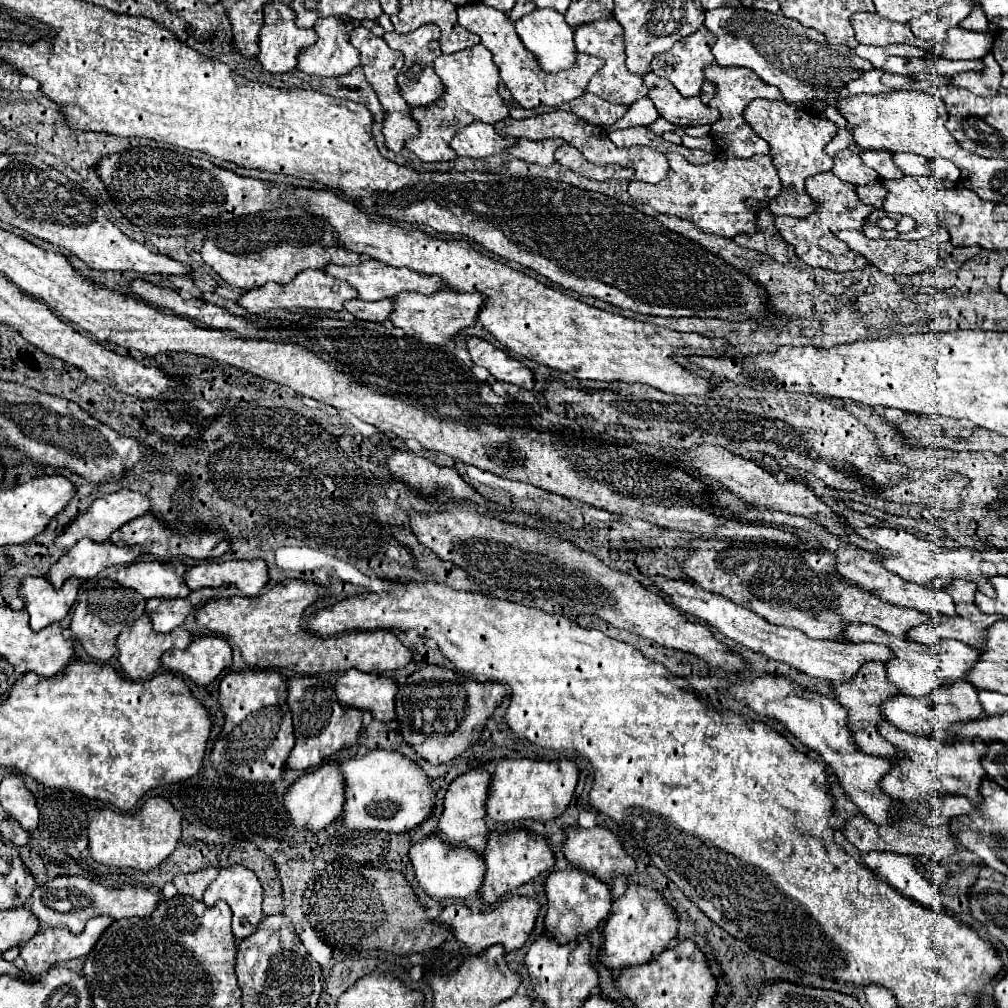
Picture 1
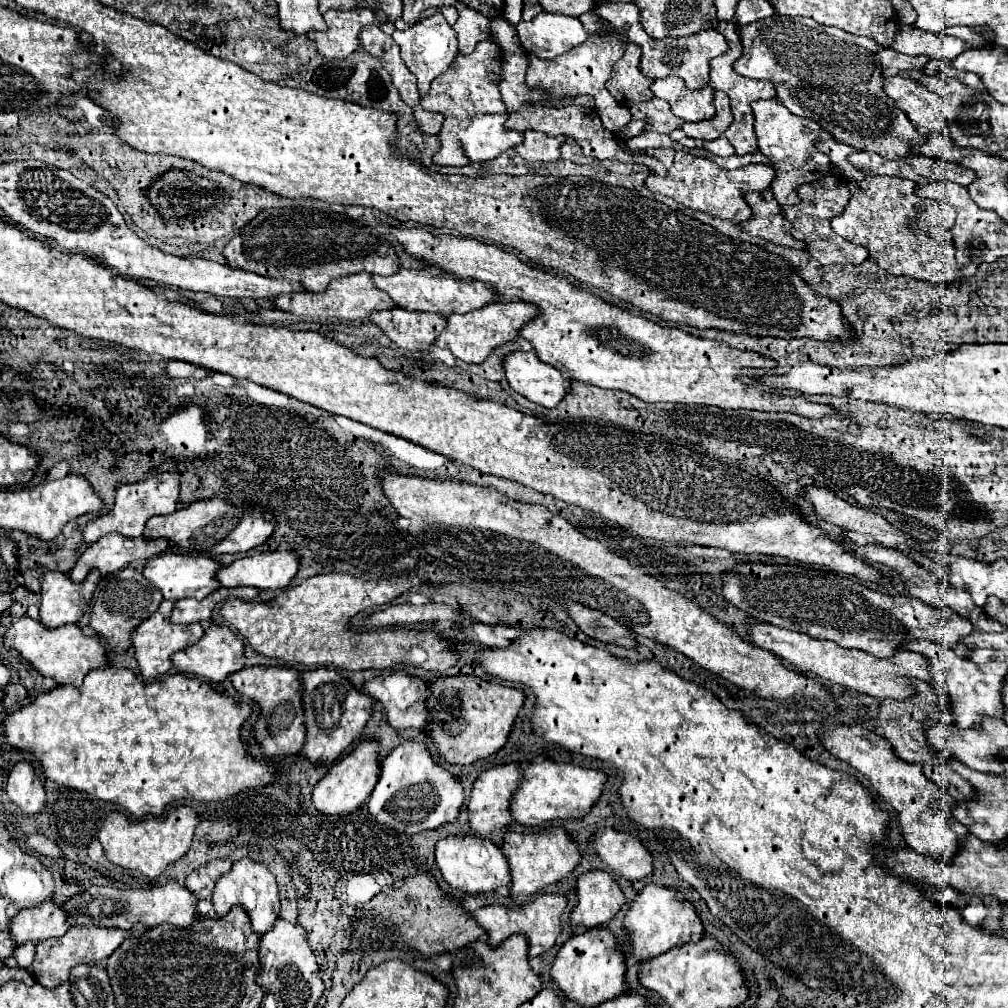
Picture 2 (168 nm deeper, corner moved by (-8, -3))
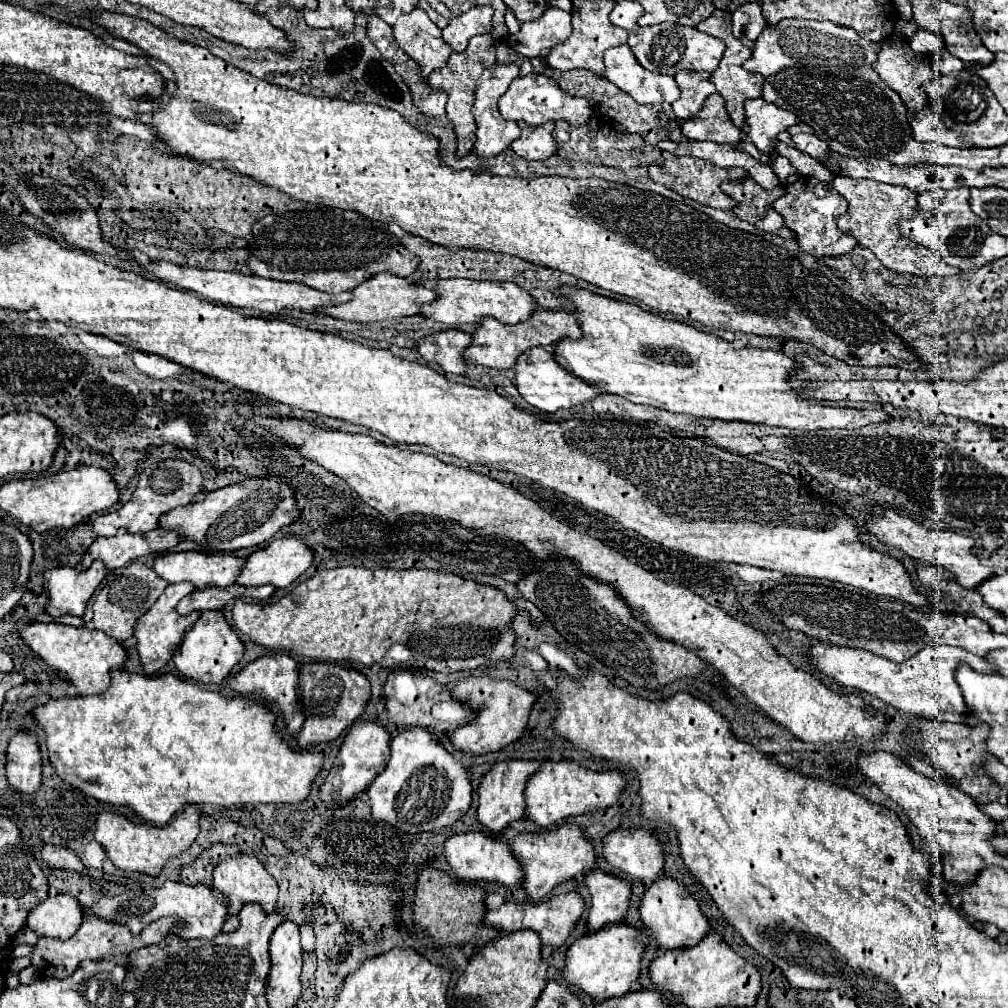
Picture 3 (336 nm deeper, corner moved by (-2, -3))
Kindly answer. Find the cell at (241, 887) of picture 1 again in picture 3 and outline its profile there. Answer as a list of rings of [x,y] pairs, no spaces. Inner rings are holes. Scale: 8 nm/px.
[[[238,854],[238,856],[230,856],[226,860],[222,860],[216,868],[214,868],[214,882],[212,882],[212,890],[222,894],[224,902],[226,902],[226,912],[228,914],[238,914],[238,910],[248,904],[248,902],[256,902],[262,906],[264,914],[272,914],[276,908],[276,898],[278,898],[278,884],[276,880],[266,872],[264,864],[254,858],[254,856],[246,856],[246,854]]]

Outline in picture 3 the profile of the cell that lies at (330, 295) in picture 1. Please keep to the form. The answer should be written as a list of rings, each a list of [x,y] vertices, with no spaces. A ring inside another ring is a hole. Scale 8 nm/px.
[[[388,272],[374,274],[372,278],[364,280],[360,286],[356,286],[350,294],[352,294],[352,300],[330,306],[328,310],[322,310],[322,312],[326,316],[340,318],[340,320],[350,320],[350,322],[358,322],[358,324],[374,324],[374,322],[382,322],[382,320],[400,318],[400,316],[414,316],[414,314],[418,314],[422,304],[432,302],[436,298],[434,292],[430,292],[424,286],[416,286],[410,278],[398,278]]]

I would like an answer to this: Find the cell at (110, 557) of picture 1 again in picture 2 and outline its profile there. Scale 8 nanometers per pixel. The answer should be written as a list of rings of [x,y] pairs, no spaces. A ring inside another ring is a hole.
[[[106,534],[98,542],[90,544],[88,550],[78,558],[74,570],[70,572],[72,582],[82,582],[90,570],[100,570],[100,574],[112,574],[126,568],[134,560],[148,560],[162,554],[168,548],[168,540],[156,538],[148,540],[144,536],[126,538],[122,534]]]

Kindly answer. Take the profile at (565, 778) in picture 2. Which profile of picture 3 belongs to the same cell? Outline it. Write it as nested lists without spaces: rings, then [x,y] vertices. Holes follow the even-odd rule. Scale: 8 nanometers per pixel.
[[[546,760],[540,768],[528,778],[524,796],[526,796],[526,818],[538,826],[554,826],[564,822],[566,818],[574,818],[578,814],[598,812],[616,804],[618,794],[624,790],[626,780],[618,770],[608,772],[592,772],[574,762],[552,762]]]

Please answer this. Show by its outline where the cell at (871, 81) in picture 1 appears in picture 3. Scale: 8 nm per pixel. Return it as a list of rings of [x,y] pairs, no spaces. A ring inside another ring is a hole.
[[[926,106],[922,110],[910,112],[910,126],[912,126],[914,138],[918,142],[940,142],[944,146],[956,146],[956,148],[972,148],[974,146],[970,142],[962,142],[958,138],[958,134],[948,130],[934,112],[926,110]]]

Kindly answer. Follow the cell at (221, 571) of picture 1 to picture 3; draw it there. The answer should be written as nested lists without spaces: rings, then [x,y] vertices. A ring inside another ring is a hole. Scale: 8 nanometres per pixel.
[[[278,538],[274,542],[270,542],[268,546],[252,552],[248,558],[246,558],[246,564],[242,566],[238,578],[236,578],[236,584],[240,586],[264,586],[264,584],[272,584],[276,588],[286,588],[290,586],[302,572],[308,570],[308,566],[312,564],[312,550],[296,540],[296,538]]]

